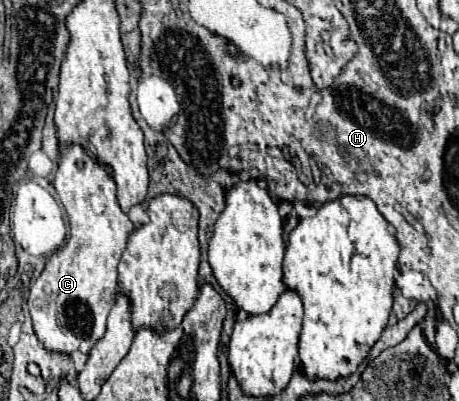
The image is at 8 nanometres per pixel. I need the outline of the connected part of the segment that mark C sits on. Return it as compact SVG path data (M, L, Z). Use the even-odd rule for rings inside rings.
M79 145L63 147L59 151L59 169L57 169L57 177L53 185L69 217L69 227L71 227L69 239L55 255L51 255L39 279L31 285L27 305L33 319L35 335L47 351L61 353L61 355L71 355L73 351L81 351L83 355L89 355L93 345L103 337L109 311L115 305L117 265L119 265L121 253L125 251L127 239L133 231L133 223L119 207L119 201L115 197L115 183L109 177L107 169L95 163L93 159L89 159Z

